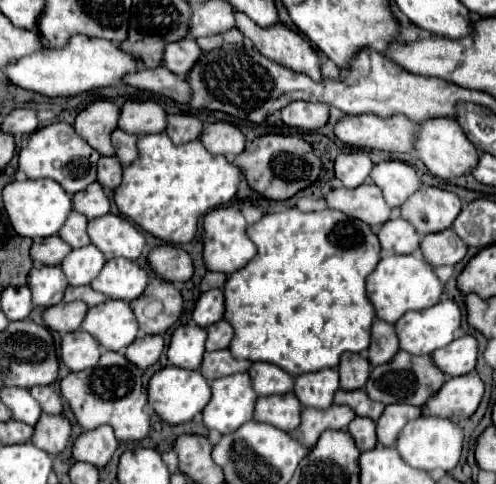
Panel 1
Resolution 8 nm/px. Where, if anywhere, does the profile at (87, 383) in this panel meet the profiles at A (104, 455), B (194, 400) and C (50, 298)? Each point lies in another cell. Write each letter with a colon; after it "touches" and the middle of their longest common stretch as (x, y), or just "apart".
A: touches (102, 425)
B: touches (147, 398)
C: apart

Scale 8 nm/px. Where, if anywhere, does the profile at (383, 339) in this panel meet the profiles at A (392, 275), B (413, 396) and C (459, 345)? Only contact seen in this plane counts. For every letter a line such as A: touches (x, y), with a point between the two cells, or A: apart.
A: touches (384, 320)
B: touches (386, 361)
C: apart

